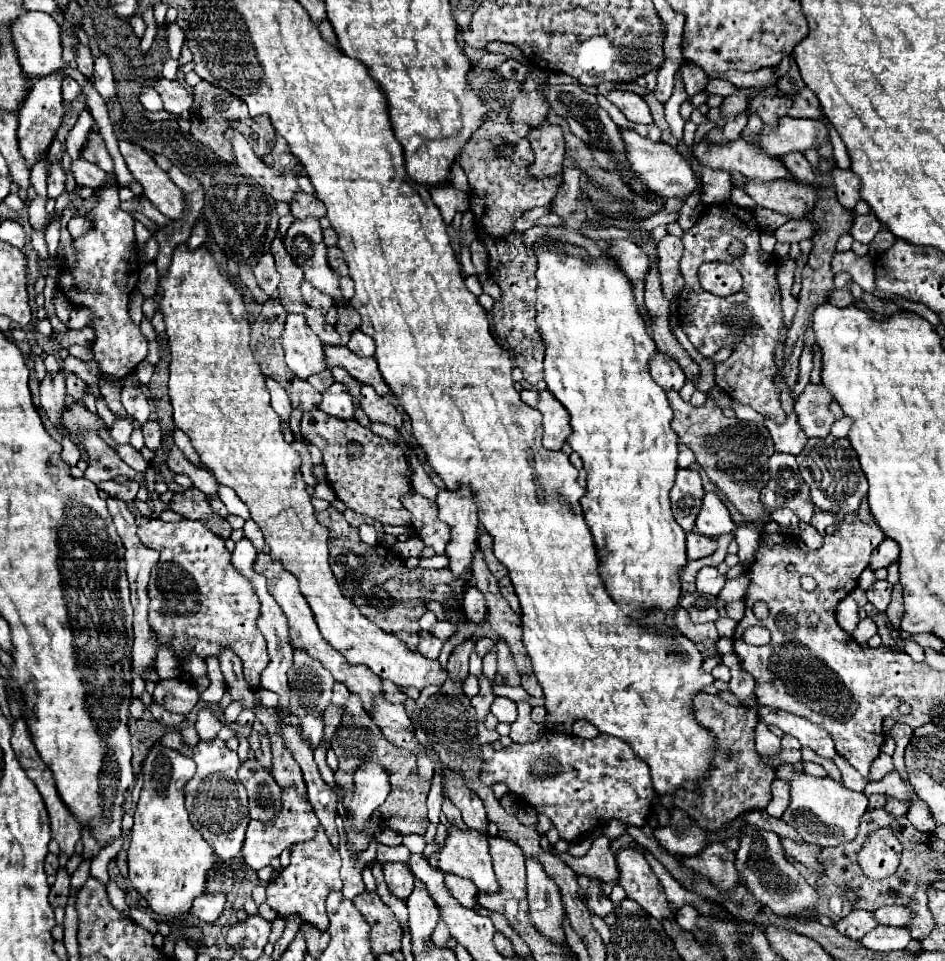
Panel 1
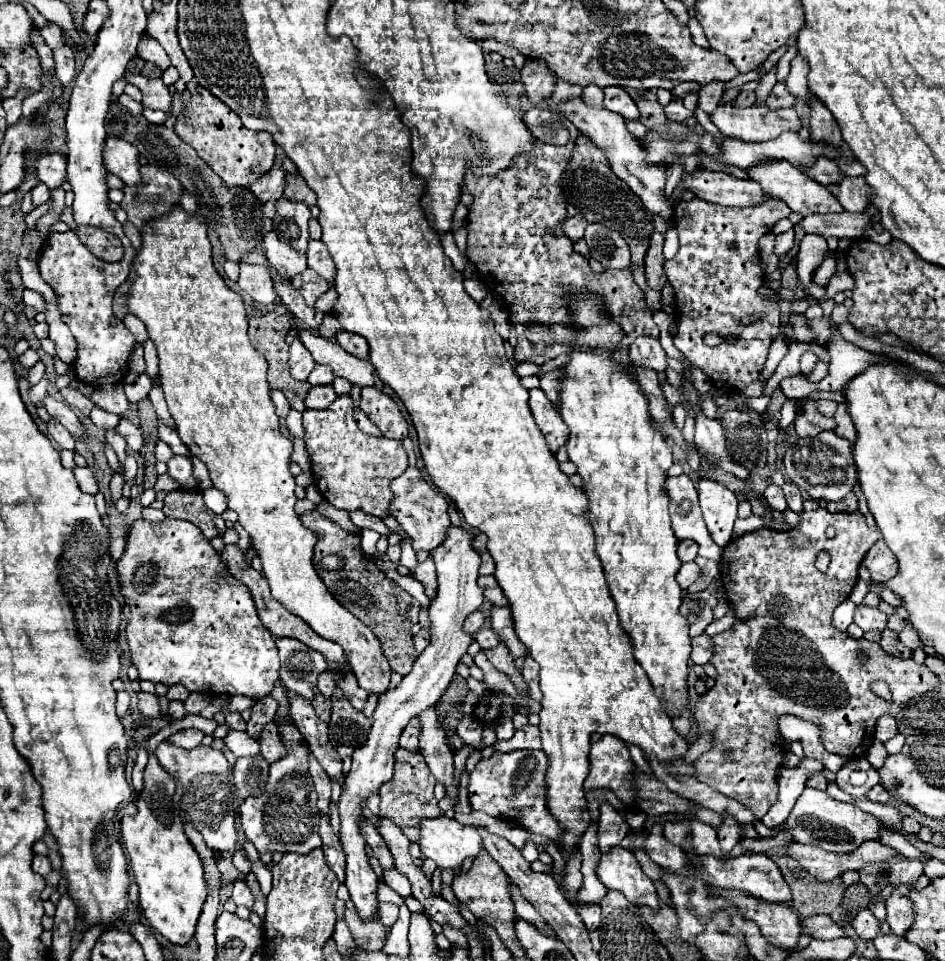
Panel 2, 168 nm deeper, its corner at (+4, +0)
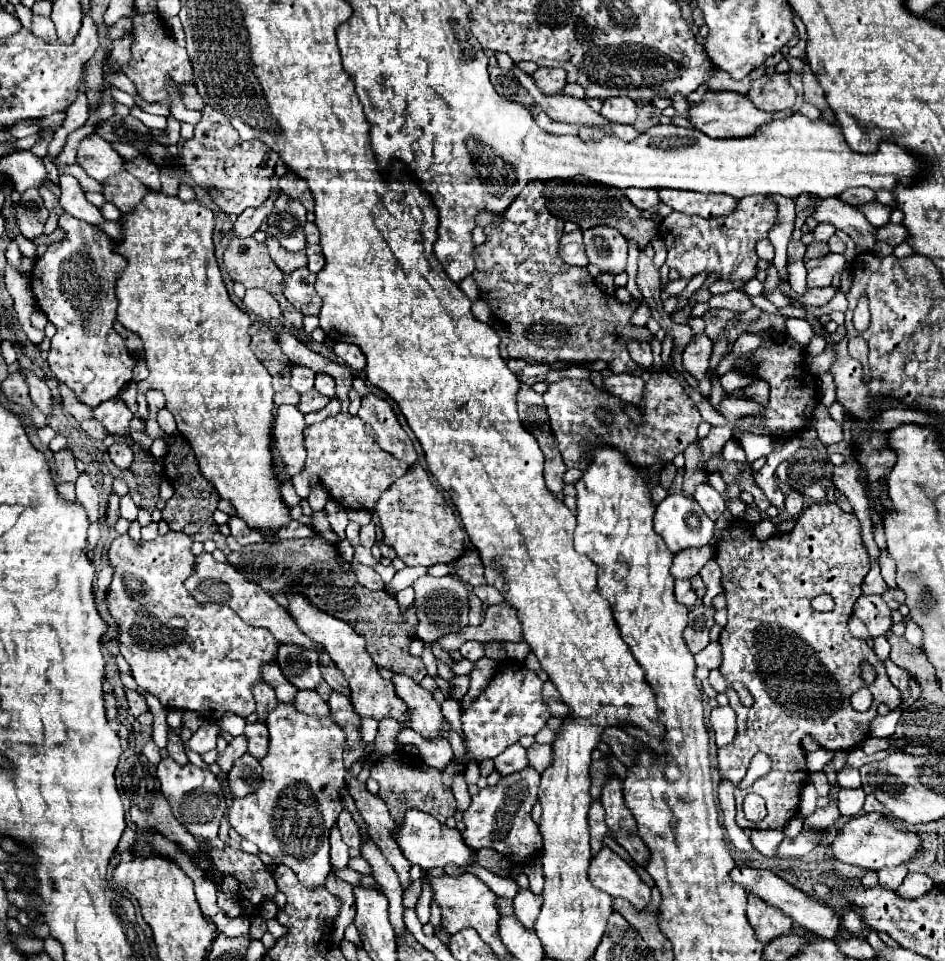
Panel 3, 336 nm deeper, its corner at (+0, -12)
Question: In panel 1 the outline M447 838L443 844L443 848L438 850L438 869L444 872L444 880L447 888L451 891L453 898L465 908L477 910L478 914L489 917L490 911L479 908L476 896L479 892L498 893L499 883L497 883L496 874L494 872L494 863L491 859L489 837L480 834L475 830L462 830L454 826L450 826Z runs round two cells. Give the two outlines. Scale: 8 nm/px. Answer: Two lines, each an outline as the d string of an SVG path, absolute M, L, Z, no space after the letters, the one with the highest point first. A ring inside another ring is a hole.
M450 826L447 838L443 844L443 848L438 850L438 869L441 872L453 874L468 881L473 881L476 889L484 893L498 893L499 883L497 883L496 874L494 872L494 863L491 859L489 837L480 834L475 830L462 830L454 826Z
M444 873L444 880L453 898L457 899L463 907L477 910L478 914L489 917L490 911L483 907L479 908L478 900L476 900L479 891L473 881L449 873Z

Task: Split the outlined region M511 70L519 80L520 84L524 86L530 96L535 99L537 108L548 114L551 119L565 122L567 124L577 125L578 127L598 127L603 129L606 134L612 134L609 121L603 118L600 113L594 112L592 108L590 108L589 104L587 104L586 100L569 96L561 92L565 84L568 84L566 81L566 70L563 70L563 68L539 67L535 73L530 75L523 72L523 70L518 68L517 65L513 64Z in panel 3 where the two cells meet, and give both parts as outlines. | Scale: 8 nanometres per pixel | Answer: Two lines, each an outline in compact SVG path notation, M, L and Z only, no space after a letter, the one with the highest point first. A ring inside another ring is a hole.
M515 64L511 70L520 84L535 99L537 108L548 114L551 119L578 127L598 127L603 129L606 134L612 134L609 121L603 118L600 113L594 112L586 100L569 96L563 92L545 94L544 91L539 90L532 75L526 74Z
M539 67L532 74L535 84L545 94L558 94L558 92L561 92L565 84L568 84L566 76L566 70L563 70L563 68L547 67Z

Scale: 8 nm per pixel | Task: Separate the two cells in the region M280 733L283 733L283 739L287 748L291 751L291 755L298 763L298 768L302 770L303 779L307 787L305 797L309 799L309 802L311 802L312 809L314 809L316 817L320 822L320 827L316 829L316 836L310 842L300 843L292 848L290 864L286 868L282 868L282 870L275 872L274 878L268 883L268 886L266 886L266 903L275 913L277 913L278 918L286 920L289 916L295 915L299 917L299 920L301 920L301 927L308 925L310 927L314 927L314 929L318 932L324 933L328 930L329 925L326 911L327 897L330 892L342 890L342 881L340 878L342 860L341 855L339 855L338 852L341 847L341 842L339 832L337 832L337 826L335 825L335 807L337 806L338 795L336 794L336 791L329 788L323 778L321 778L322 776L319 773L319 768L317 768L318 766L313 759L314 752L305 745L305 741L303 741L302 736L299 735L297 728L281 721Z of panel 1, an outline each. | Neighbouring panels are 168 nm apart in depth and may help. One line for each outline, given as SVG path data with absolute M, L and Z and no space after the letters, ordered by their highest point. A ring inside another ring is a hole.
M281 721L280 733L283 733L287 748L298 763L298 768L302 770L303 779L307 787L305 797L311 802L312 809L314 809L320 822L320 827L323 828L326 836L330 838L334 848L339 851L341 847L340 835L335 825L335 807L337 806L338 795L321 778L319 768L317 768L318 766L313 759L314 752L305 745L305 741L299 735L297 728Z
M319 827L316 829L315 838L310 842L300 843L292 848L290 860L286 868L275 872L274 878L266 886L266 903L277 913L278 918L286 920L289 916L295 915L301 920L301 927L308 925L324 933L329 925L326 911L327 897L330 892L342 890L341 855L331 844L323 828Z

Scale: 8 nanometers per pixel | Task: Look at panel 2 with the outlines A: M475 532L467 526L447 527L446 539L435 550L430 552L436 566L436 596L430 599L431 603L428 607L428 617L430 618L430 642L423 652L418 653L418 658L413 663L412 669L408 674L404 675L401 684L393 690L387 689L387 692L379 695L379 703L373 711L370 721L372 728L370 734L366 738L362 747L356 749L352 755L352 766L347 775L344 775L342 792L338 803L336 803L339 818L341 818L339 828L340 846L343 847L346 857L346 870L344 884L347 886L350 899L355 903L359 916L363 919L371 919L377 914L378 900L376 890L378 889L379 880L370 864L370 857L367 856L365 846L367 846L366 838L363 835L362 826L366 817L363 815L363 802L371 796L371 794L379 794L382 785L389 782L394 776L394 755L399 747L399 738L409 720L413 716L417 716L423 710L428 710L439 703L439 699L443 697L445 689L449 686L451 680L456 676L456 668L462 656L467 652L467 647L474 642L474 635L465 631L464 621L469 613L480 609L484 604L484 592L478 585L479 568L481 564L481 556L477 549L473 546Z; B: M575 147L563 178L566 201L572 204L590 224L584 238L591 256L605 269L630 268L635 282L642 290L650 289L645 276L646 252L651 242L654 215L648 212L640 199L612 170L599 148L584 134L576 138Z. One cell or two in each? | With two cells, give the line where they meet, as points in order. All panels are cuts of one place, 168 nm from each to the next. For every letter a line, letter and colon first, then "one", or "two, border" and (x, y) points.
A: one
B: two, border (590, 223), (602, 223), (615, 230), (624, 239), (630, 252), (630, 267)

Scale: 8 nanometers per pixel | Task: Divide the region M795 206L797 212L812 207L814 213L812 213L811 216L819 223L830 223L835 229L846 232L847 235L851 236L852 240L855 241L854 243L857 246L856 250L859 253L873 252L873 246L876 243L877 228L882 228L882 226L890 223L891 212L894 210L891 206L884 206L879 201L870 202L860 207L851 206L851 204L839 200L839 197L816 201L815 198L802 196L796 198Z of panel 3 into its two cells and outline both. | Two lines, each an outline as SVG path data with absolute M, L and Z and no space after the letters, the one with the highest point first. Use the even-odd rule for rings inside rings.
M806 196L796 198L795 206L797 212L812 207L814 213L811 216L819 223L830 223L835 229L846 232L855 241L859 253L873 252L877 228L871 225L858 207L839 200L839 197L816 201Z
M874 201L858 207L858 210L865 214L874 228L882 228L882 226L890 223L891 212L893 212L894 208L887 205L884 206L879 201Z

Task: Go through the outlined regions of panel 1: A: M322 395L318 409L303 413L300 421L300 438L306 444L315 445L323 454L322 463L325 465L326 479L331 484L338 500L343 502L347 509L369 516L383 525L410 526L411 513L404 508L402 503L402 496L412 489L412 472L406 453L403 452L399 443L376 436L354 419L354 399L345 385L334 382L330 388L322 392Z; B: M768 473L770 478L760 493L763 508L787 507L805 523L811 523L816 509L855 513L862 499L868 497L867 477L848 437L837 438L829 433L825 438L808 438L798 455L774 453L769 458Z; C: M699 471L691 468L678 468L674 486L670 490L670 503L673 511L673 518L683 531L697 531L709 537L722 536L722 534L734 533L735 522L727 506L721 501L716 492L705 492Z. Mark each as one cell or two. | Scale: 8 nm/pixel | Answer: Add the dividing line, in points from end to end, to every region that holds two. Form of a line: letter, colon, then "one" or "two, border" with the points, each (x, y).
A: two, border (317, 409), (337, 417), (353, 419)
B: two, border (796, 455), (795, 460), (798, 470), (816, 508)
C: two, border (706, 493), (701, 499), (700, 510), (694, 521), (695, 529)

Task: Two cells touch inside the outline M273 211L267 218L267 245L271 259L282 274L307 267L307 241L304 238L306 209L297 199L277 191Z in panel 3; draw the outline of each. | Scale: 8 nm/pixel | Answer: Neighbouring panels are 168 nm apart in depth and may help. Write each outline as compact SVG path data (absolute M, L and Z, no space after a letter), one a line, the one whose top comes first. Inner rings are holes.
M277 191L277 193L278 196L277 199L275 199L273 211L271 212L271 215L269 215L269 218L267 218L267 226L269 226L269 228L266 230L266 234L268 236L277 238L277 240L279 240L281 243L281 246L284 246L284 248L289 251L299 251L301 249L306 249L307 241L304 238L304 227L305 223L307 222L307 219L305 219L305 207L302 206L297 199L289 198L289 196L286 196L284 192Z
M268 236L266 240L264 244L267 245L271 259L281 270L282 274L289 275L297 269L307 267L306 249L289 251L284 246L281 246L279 240L273 236Z

